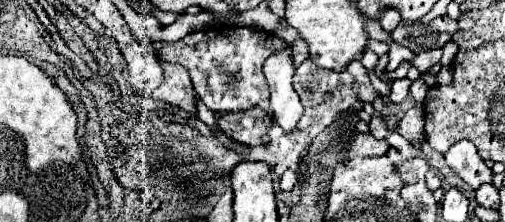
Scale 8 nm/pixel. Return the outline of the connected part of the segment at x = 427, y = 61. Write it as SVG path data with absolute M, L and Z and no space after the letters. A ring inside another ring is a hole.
M434 48L434 50L430 50L430 52L422 52L422 54L412 56L410 64L412 64L414 68L418 68L420 74L422 74L422 72L430 70L436 62L440 62L440 58L442 58L442 48Z

